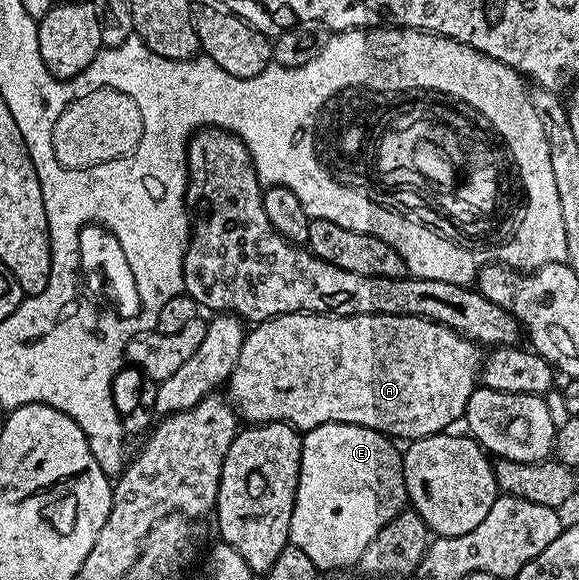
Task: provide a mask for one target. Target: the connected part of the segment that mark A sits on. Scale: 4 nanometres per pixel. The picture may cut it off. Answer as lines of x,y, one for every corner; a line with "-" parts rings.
293,312
283,316
271,316
268,320
255,323
247,331
244,342
240,346
240,358
228,381
228,389
230,388
228,399
234,405
234,410
239,417
251,425
281,422
292,424
299,430
309,430
328,422
359,424
376,430
383,436
409,442
447,431
453,420
461,421
465,417
468,398
474,393
474,389
479,387
483,363
483,349
474,341
456,334
448,326
419,316
327,316
320,312

